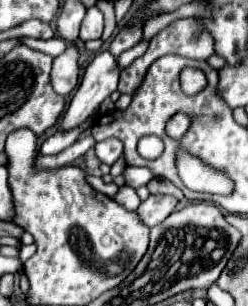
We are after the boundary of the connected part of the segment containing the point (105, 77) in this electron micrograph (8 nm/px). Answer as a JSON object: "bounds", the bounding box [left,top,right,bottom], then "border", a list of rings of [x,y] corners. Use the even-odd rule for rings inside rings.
{"bounds":[57,51,119,133],"border":[[[109,51],[97,53],[93,61],[87,65],[81,85],[75,91],[65,113],[61,115],[57,129],[65,133],[83,125],[93,115],[93,111],[99,109],[101,101],[117,89],[117,81],[119,69],[115,65],[115,57]]]}

